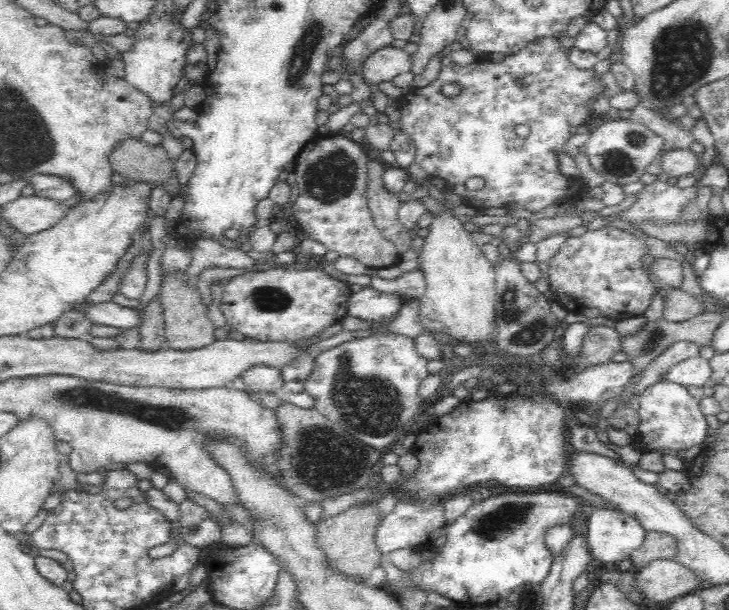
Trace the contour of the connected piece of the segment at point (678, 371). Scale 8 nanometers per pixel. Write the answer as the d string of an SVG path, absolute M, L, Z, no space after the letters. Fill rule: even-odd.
M693 357L672 366L663 376L664 381L678 383L682 387L707 387L711 377L709 360Z

